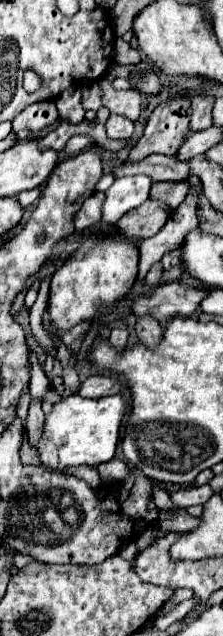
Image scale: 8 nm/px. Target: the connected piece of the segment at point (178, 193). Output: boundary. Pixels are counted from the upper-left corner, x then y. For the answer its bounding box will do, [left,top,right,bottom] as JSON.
[150,181,188,213]

